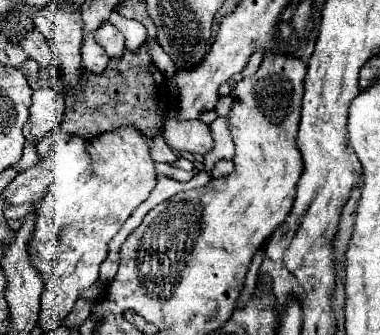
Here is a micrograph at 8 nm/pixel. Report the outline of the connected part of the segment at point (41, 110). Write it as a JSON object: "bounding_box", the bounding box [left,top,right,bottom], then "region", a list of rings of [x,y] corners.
{"bounding_box":[30,88,64,138],"region":[[[38,88],[32,94],[30,120],[32,120],[32,136],[42,138],[50,130],[54,130],[64,116],[64,98],[52,88]]]}

